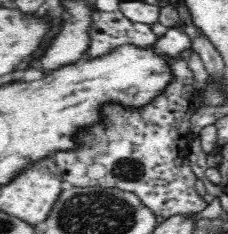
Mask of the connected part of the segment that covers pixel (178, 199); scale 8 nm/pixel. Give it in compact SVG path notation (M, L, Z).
M186 60L174 64L176 78L164 96L144 114L124 114L124 110L108 110L108 130L92 130L88 146L80 154L60 154L58 170L66 186L72 188L118 188L140 198L152 214L168 218L192 218L208 208L196 192L196 176L190 168L188 150L194 140L190 130L192 114L202 106L194 90L194 74Z

